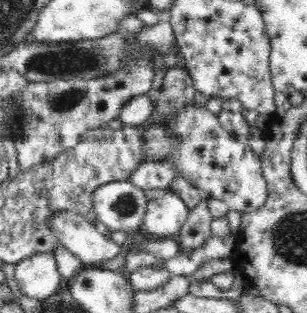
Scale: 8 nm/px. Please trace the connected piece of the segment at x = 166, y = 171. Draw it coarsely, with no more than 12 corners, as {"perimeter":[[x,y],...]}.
{"perimeter":[[168,159],[142,161],[128,180],[146,189],[166,189],[176,170]]}

